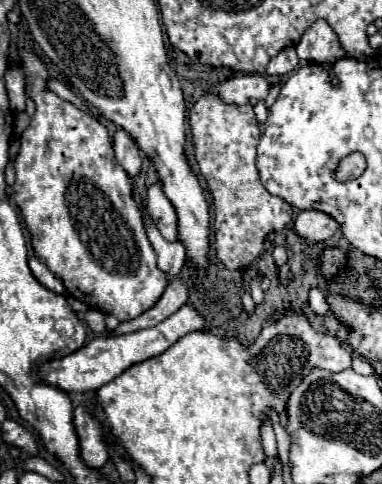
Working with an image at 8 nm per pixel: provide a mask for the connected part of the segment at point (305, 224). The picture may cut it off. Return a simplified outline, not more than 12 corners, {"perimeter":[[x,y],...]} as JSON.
{"perimeter":[[302,210],[294,230],[306,242],[324,242],[338,222],[320,210]]}

